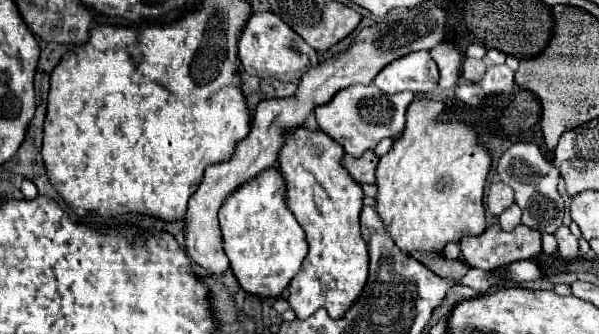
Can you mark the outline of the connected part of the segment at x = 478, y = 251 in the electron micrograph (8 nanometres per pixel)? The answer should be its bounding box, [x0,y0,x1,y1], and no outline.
[460,223,542,271]

